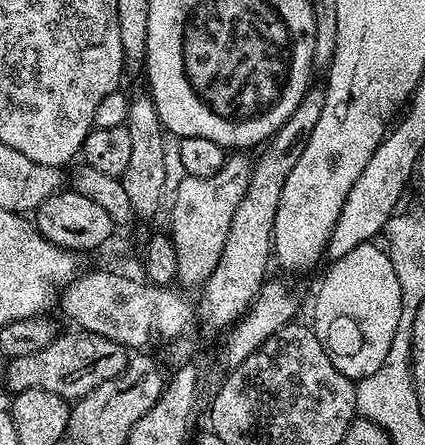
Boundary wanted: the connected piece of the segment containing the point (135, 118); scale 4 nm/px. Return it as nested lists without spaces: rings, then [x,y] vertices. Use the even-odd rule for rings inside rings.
[[[148,93],[129,96],[130,104],[124,126],[132,140],[132,154],[128,166],[124,168],[121,181],[128,192],[128,201],[132,201],[132,209],[139,220],[150,219],[163,206],[164,193],[164,141],[168,137],[160,117],[156,113],[154,98]]]

